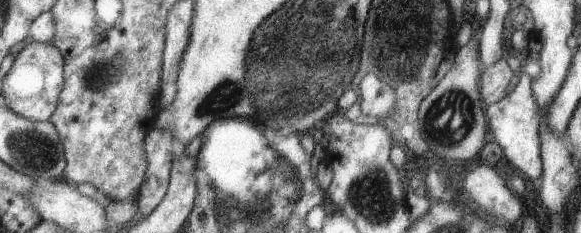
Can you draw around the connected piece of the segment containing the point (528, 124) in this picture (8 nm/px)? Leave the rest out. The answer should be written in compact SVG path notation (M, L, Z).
M520 73L520 80L515 90L498 102L485 106L489 131L496 137L496 143L505 151L507 159L517 167L515 171L525 173L531 179L542 175L542 157L540 150L540 115L539 106L532 92L532 78L529 74Z

